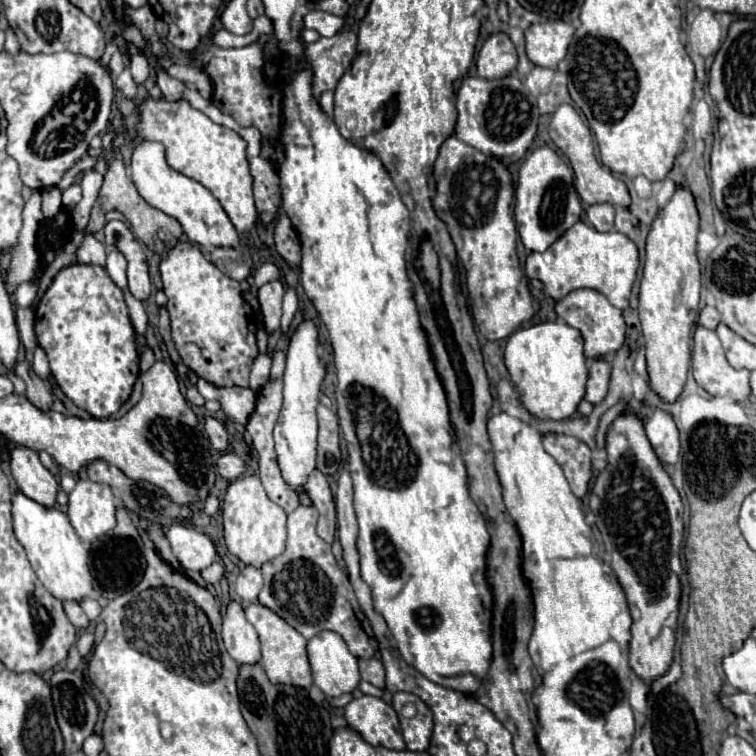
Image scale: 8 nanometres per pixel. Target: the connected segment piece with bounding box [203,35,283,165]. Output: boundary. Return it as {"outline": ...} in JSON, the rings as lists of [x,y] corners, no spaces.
{"outline":[[[261,35],[255,43],[241,47],[241,49],[223,49],[223,47],[209,47],[203,53],[203,70],[213,81],[215,91],[211,103],[219,107],[225,115],[231,115],[241,127],[257,127],[263,135],[263,149],[261,155],[271,159],[275,165],[283,161],[283,147],[281,147],[281,95],[267,87],[263,79],[263,63],[265,63],[265,45],[271,35]]]}

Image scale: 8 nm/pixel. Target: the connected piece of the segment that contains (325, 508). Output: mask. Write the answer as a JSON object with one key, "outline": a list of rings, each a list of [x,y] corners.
{"outline":[[[313,469],[311,477],[307,477],[307,485],[303,485],[303,491],[319,511],[317,535],[323,541],[333,543],[333,537],[335,537],[335,501],[333,501],[331,489],[329,489],[327,477],[319,469]]]}

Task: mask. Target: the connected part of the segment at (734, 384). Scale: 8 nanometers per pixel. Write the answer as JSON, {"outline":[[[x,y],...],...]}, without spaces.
{"outline":[[[697,327],[695,337],[693,337],[693,377],[697,381],[697,385],[701,385],[709,395],[729,395],[735,401],[747,401],[751,397],[751,389],[749,389],[749,371],[747,369],[733,369],[727,359],[725,359],[725,351],[721,347],[721,341],[717,337],[715,331],[705,329],[705,327]]]}

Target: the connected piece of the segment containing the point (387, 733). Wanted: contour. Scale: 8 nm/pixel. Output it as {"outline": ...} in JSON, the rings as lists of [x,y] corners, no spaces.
{"outline":[[[363,695],[353,699],[345,707],[345,719],[351,729],[355,729],[369,745],[383,745],[387,749],[405,749],[405,741],[401,737],[399,717],[391,705],[383,699]]]}

